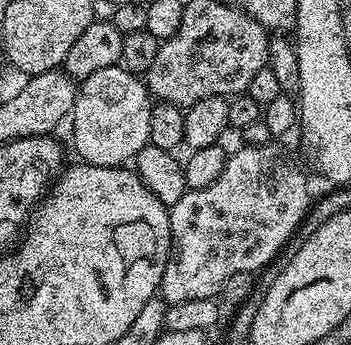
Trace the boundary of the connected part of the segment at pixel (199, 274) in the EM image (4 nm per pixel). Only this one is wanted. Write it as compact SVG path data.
M272 142L270 144L262 144L261 146L253 146L252 144L239 146L236 152L232 151L228 155L225 162L225 170L221 170L221 178L217 178L217 182L213 182L213 186L192 188L176 204L170 205L171 254L167 257L165 274L159 283L159 292L162 299L166 300L168 305L176 304L177 302L193 302L193 298L205 298L209 300L218 297L221 286L229 278L233 278L233 274L241 274L242 272L258 273L266 264L271 263L278 256L291 236L299 231L300 224L303 222L303 218L306 216L309 207L309 199L307 200L307 180L303 177L302 170L278 148L277 144Z

